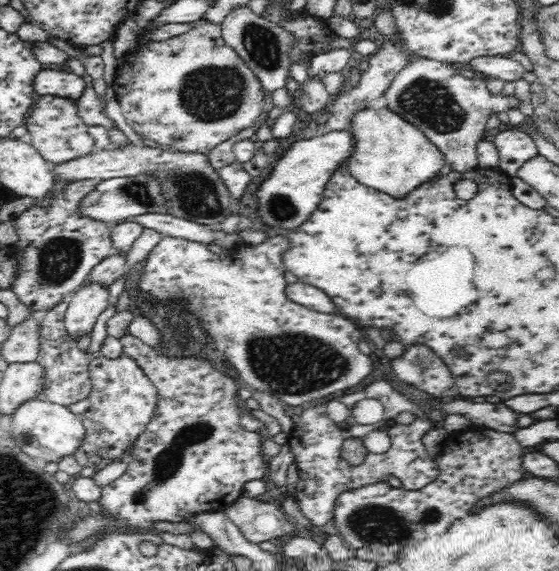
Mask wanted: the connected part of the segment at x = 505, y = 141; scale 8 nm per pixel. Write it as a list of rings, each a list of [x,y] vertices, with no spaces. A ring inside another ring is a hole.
[[[513,128],[505,129],[497,131],[491,139],[500,153],[499,170],[507,172],[512,177],[516,176],[521,164],[539,154],[536,144],[526,132]]]

